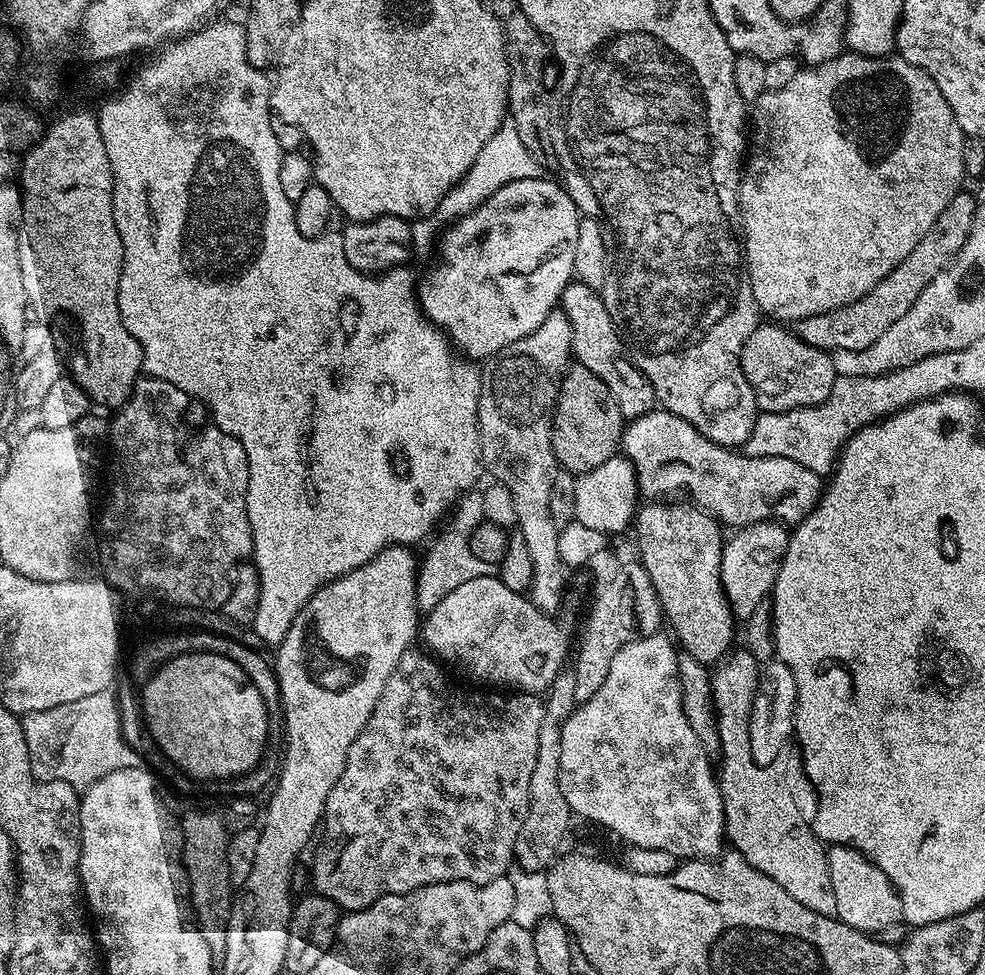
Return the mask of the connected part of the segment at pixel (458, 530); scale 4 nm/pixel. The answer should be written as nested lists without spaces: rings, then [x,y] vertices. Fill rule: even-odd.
[[[476,490],[469,491],[460,497],[451,513],[452,521],[440,532],[440,537],[433,542],[425,554],[424,560],[419,561],[418,571],[416,573],[416,606],[421,613],[427,614],[450,594],[462,582],[470,582],[470,578],[482,578],[483,576],[497,575],[497,565],[490,562],[482,562],[471,553],[468,545],[468,539],[471,536],[473,528],[481,524],[480,514],[480,492]],[[456,512],[456,513],[455,513]],[[453,515],[453,516],[452,516]]]

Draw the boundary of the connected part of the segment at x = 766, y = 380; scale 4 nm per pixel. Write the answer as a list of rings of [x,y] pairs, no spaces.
[[[764,322],[753,330],[740,351],[740,365],[760,412],[785,412],[820,404],[830,398],[837,374],[829,353],[806,346],[795,331],[776,322]]]

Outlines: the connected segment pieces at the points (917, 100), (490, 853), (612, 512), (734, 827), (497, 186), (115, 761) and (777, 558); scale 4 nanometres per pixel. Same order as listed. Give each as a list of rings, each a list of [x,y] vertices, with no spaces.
[[[841,54],[835,56],[832,60],[827,60],[815,66],[801,67],[800,72],[794,74],[794,78],[790,78],[790,82],[786,82],[786,86],[778,86],[764,91],[750,108],[750,139],[746,144],[746,159],[742,164],[740,215],[738,217],[739,223],[742,225],[742,256],[746,261],[748,281],[756,299],[757,309],[763,315],[765,312],[768,315],[765,317],[771,318],[773,321],[788,322],[784,320],[789,320],[789,322],[795,322],[806,318],[810,314],[822,314],[826,310],[834,310],[838,306],[846,306],[850,302],[862,298],[862,294],[874,290],[874,286],[878,286],[878,282],[882,282],[882,278],[886,278],[886,274],[890,274],[890,270],[894,270],[898,266],[898,262],[902,262],[908,257],[910,250],[914,250],[914,246],[918,246],[918,242],[922,242],[922,238],[926,238],[926,230],[930,230],[930,226],[934,226],[934,222],[938,222],[942,210],[946,210],[946,206],[950,206],[950,198],[954,198],[962,190],[963,184],[960,183],[966,180],[963,168],[964,140],[964,131],[958,126],[958,118],[954,118],[954,110],[950,110],[950,102],[946,102],[946,98],[942,98],[942,90],[938,90],[934,78],[930,74],[926,74],[926,70],[914,67],[910,62],[900,59],[899,55],[896,54],[890,56]]]
[[[409,650],[398,658],[398,666],[394,666],[390,678],[386,678],[386,690],[382,690],[382,698],[378,698],[374,714],[370,714],[366,726],[362,726],[362,734],[358,734],[358,738],[354,738],[354,746],[350,746],[342,778],[334,782],[334,790],[330,790],[326,798],[322,831],[319,833],[320,845],[316,848],[316,861],[312,864],[312,884],[319,895],[334,902],[337,909],[345,913],[360,912],[383,896],[413,892],[415,888],[425,888],[431,884],[449,884],[455,880],[465,880],[468,884],[489,884],[509,871],[508,863],[511,865],[514,860],[518,830],[522,830],[522,822],[526,818],[530,802],[530,774],[538,758],[543,699],[519,690],[509,691],[509,696],[504,697],[487,696],[484,692],[463,692],[448,681],[447,674],[436,665],[439,663],[427,651],[419,651]]]
[[[623,454],[614,455],[606,462],[602,462],[602,466],[594,466],[594,470],[582,472],[576,476],[576,485],[574,486],[575,523],[590,526],[590,530],[598,530],[605,534],[620,532],[627,524],[629,527],[633,523],[638,511],[636,500],[639,501],[640,499],[640,487],[636,481],[634,466]]]
[[[736,650],[724,657],[719,664],[715,665],[712,677],[712,707],[716,710],[716,729],[720,735],[720,754],[718,757],[718,783],[720,785],[720,797],[724,803],[724,831],[726,840],[735,851],[742,854],[742,858],[746,858],[746,862],[750,862],[750,866],[754,866],[754,870],[758,870],[762,874],[766,874],[766,878],[774,878],[774,882],[778,882],[778,886],[782,886],[782,890],[786,890],[786,894],[790,894],[790,898],[795,898],[798,902],[802,902],[802,906],[806,906],[810,910],[814,910],[823,916],[835,916],[834,891],[830,884],[830,866],[827,865],[827,854],[825,845],[816,837],[815,831],[804,821],[804,816],[800,813],[801,805],[798,800],[788,800],[788,792],[784,792],[784,788],[780,788],[780,776],[768,776],[768,772],[760,772],[762,766],[754,762],[751,754],[750,734],[748,733],[749,721],[754,716],[754,709],[757,705],[756,690],[760,685],[762,673],[761,661],[755,660],[746,650]]]
[[[505,119],[499,130],[490,138],[490,142],[482,146],[478,158],[474,158],[474,166],[470,166],[465,176],[444,195],[434,215],[423,217],[422,224],[432,228],[438,218],[442,222],[441,225],[447,226],[462,219],[466,214],[470,214],[483,200],[490,198],[498,190],[502,190],[502,186],[519,180],[537,179],[541,172],[542,166],[536,161],[534,154],[530,154],[530,150],[522,146],[522,138],[518,138],[518,130],[514,130],[512,119]]]
[[[111,691],[90,694],[86,698],[78,698],[78,702],[66,702],[50,710],[29,712],[23,717],[22,723],[30,754],[30,766],[37,781],[66,784],[70,788],[83,790],[98,782],[98,778],[106,778],[106,774],[114,774],[114,770],[141,767],[139,754],[129,746],[126,738],[122,738],[118,702]]]
[[[763,520],[745,528],[733,531],[727,537],[722,562],[720,563],[720,577],[728,605],[732,607],[732,615],[736,618],[747,618],[754,614],[759,604],[769,599],[776,579],[780,563],[788,549],[789,529],[783,523],[774,520]]]

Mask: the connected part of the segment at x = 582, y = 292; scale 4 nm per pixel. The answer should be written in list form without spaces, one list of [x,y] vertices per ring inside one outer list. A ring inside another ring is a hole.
[[[569,282],[564,287],[564,293],[560,295],[559,307],[570,322],[570,330],[572,331],[572,355],[575,363],[586,366],[586,370],[590,370],[590,374],[598,374],[598,378],[602,378],[602,382],[606,382],[606,390],[610,390],[610,394],[614,394],[614,402],[618,402],[618,410],[622,410],[625,421],[636,420],[657,407],[656,391],[643,370],[628,355],[621,329],[614,319],[613,313],[612,316],[608,313],[608,308],[599,295],[601,293],[597,289],[579,282]]]

